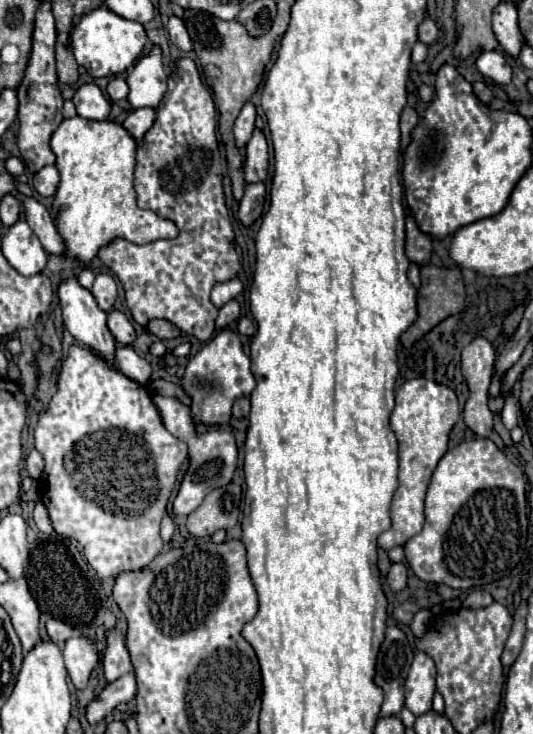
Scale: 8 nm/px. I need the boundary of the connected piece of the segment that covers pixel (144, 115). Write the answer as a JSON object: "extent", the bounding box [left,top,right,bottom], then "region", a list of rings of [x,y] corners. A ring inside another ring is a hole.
{"extent":[124,108,154,140],"region":[[[140,108],[134,110],[126,120],[124,120],[124,130],[134,138],[134,140],[142,140],[142,136],[148,132],[148,128],[154,124],[154,110],[152,108]]]}

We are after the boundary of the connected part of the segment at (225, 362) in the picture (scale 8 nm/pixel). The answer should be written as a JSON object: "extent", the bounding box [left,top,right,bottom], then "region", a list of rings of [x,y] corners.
{"extent":[182,330,256,424],"region":[[[220,330],[208,340],[188,362],[182,376],[182,386],[192,398],[192,418],[204,424],[226,424],[232,416],[232,402],[240,396],[250,396],[256,382],[250,372],[250,358],[242,350],[240,336],[232,330]]]}

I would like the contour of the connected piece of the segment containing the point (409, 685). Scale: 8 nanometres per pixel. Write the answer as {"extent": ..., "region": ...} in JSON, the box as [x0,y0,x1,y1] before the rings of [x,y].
{"extent":[406,652,436,716],"region":[[[418,652],[406,678],[406,708],[414,716],[422,716],[424,712],[432,710],[432,696],[436,692],[434,680],[436,680],[434,660],[424,652]]]}

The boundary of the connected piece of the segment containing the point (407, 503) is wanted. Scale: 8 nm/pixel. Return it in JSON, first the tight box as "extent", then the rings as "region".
{"extent":[378,378,460,550],"region":[[[416,378],[408,380],[396,392],[396,406],[390,414],[390,428],[398,440],[398,458],[400,486],[392,498],[392,530],[380,534],[378,546],[382,550],[390,550],[396,546],[404,546],[412,536],[422,530],[424,524],[424,496],[428,490],[428,482],[440,458],[448,450],[448,434],[452,426],[460,418],[460,406],[456,394],[442,384]]]}

